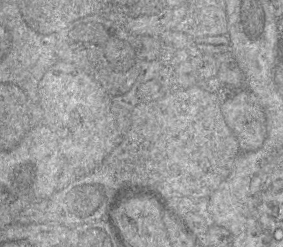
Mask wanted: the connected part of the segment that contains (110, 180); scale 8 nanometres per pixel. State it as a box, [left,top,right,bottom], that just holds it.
[16,66,241,228]

